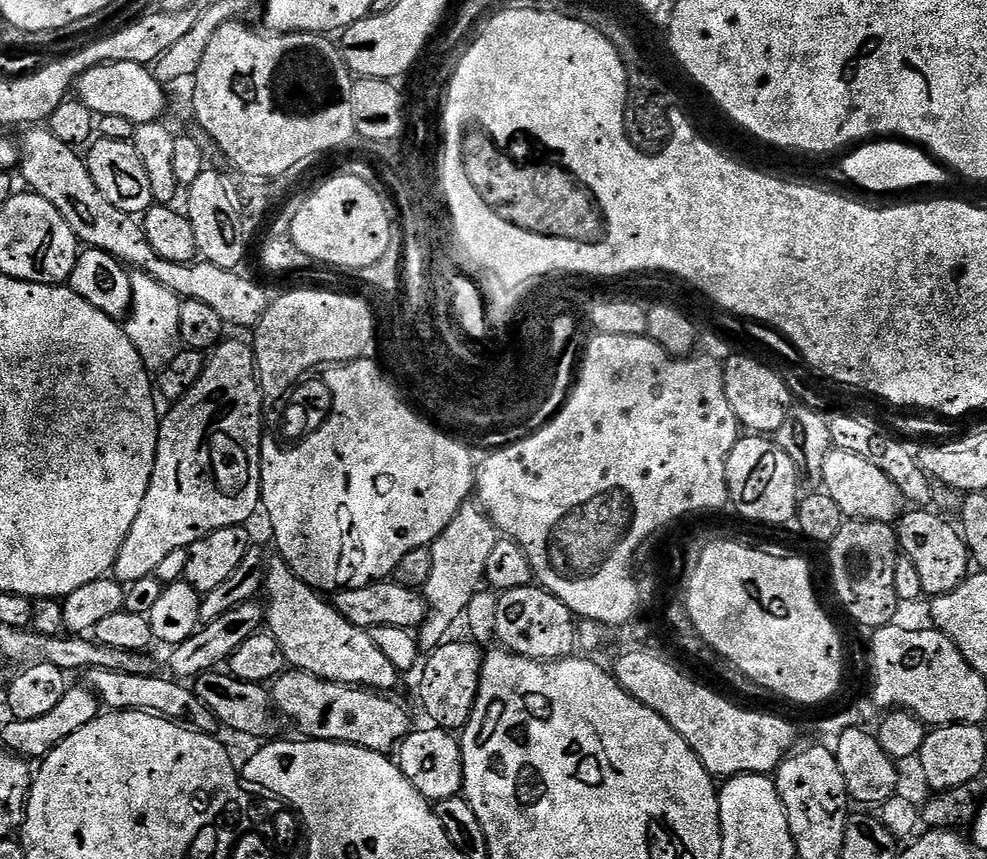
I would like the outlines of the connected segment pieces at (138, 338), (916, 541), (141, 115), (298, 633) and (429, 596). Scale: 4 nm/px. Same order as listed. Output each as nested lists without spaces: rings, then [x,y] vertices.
[[[133,271],[131,277],[132,311],[126,317],[126,331],[130,342],[134,342],[134,350],[138,350],[145,368],[159,370],[182,351],[178,326],[181,297],[142,271]]]
[[[908,510],[901,515],[898,521],[898,544],[903,555],[908,556],[918,569],[924,593],[934,597],[954,590],[970,575],[970,557],[968,545],[964,543],[957,525],[947,524],[943,515],[928,511],[932,510]]]
[[[134,62],[99,64],[78,81],[78,98],[97,117],[115,114],[117,118],[130,118],[130,122],[149,124],[165,115],[165,85],[156,81],[151,67]]]
[[[285,560],[267,561],[263,591],[266,596],[268,592],[266,628],[278,638],[285,665],[330,682],[355,684],[357,688],[392,690],[402,680],[394,662],[374,646],[371,631],[354,626],[354,622],[346,622],[346,618],[338,614],[335,603],[328,601],[327,604],[324,601],[327,599],[317,589],[299,580]]]
[[[469,502],[460,507],[450,526],[446,526],[446,530],[442,530],[442,534],[430,546],[434,570],[430,570],[430,578],[422,589],[428,614],[418,629],[421,649],[440,647],[449,639],[448,631],[455,626],[456,619],[459,616],[461,619],[467,613],[470,598],[474,598],[474,594],[481,591],[485,583],[486,558],[490,558],[490,550],[494,550],[497,539],[498,533],[492,519],[484,513],[479,503]]]

